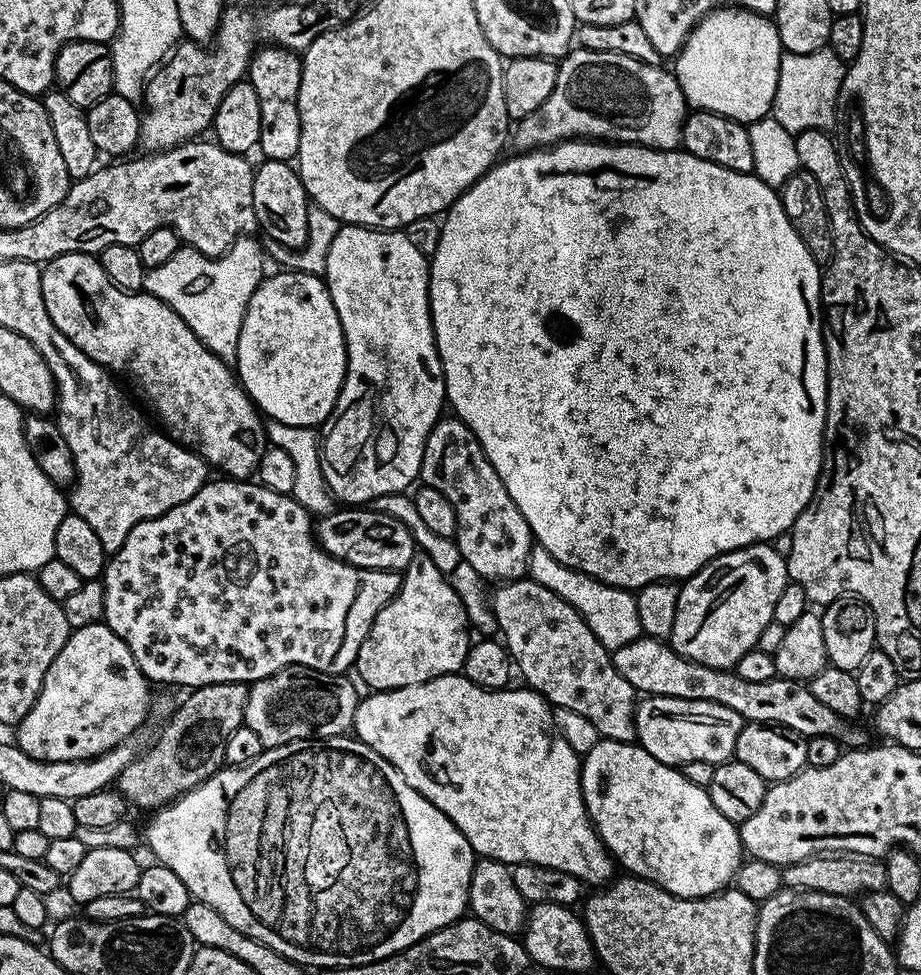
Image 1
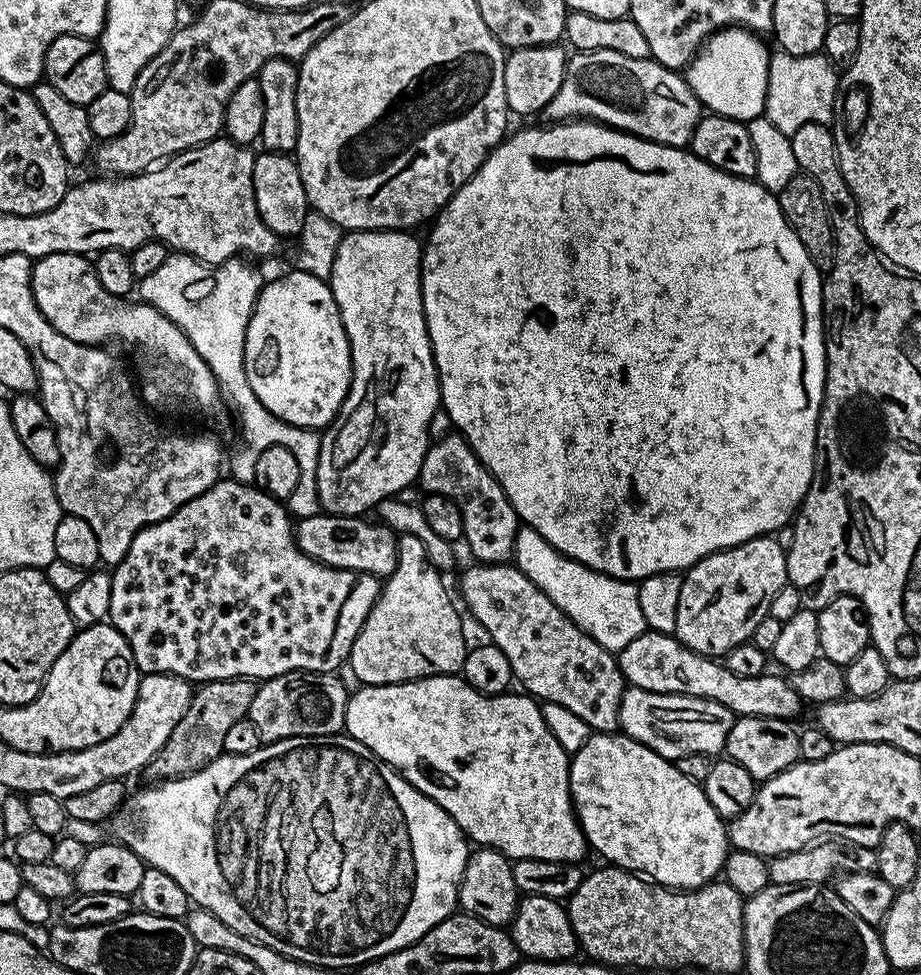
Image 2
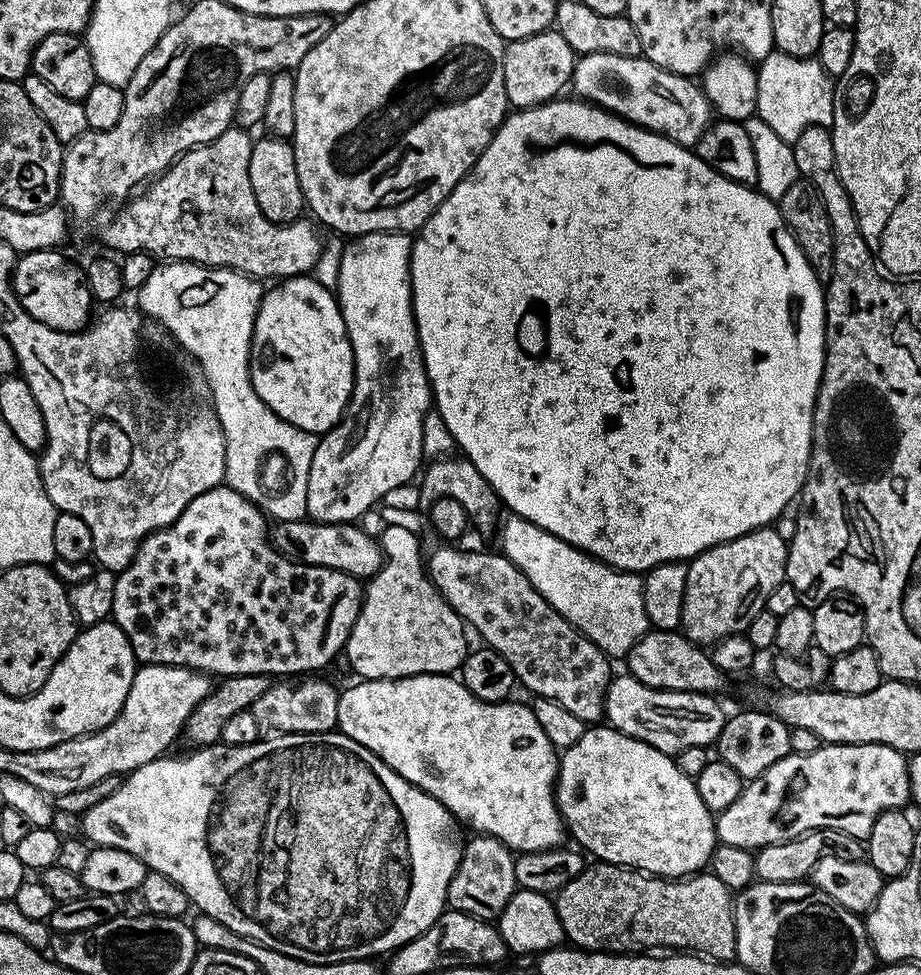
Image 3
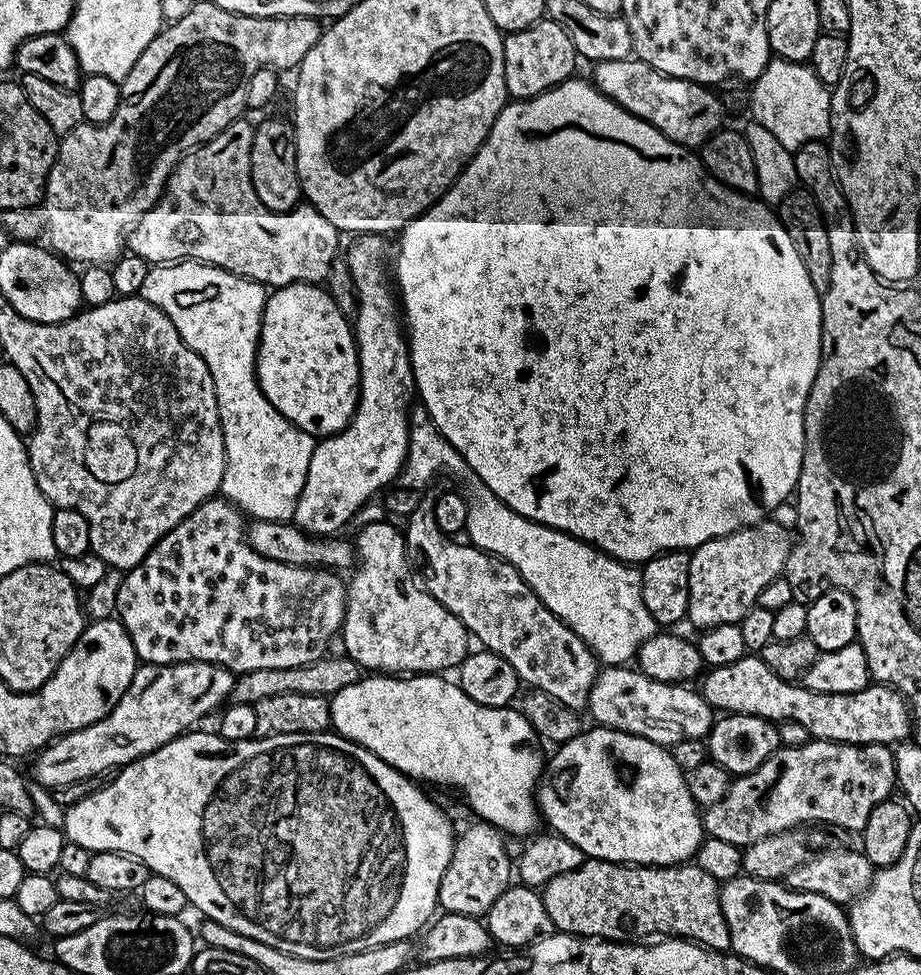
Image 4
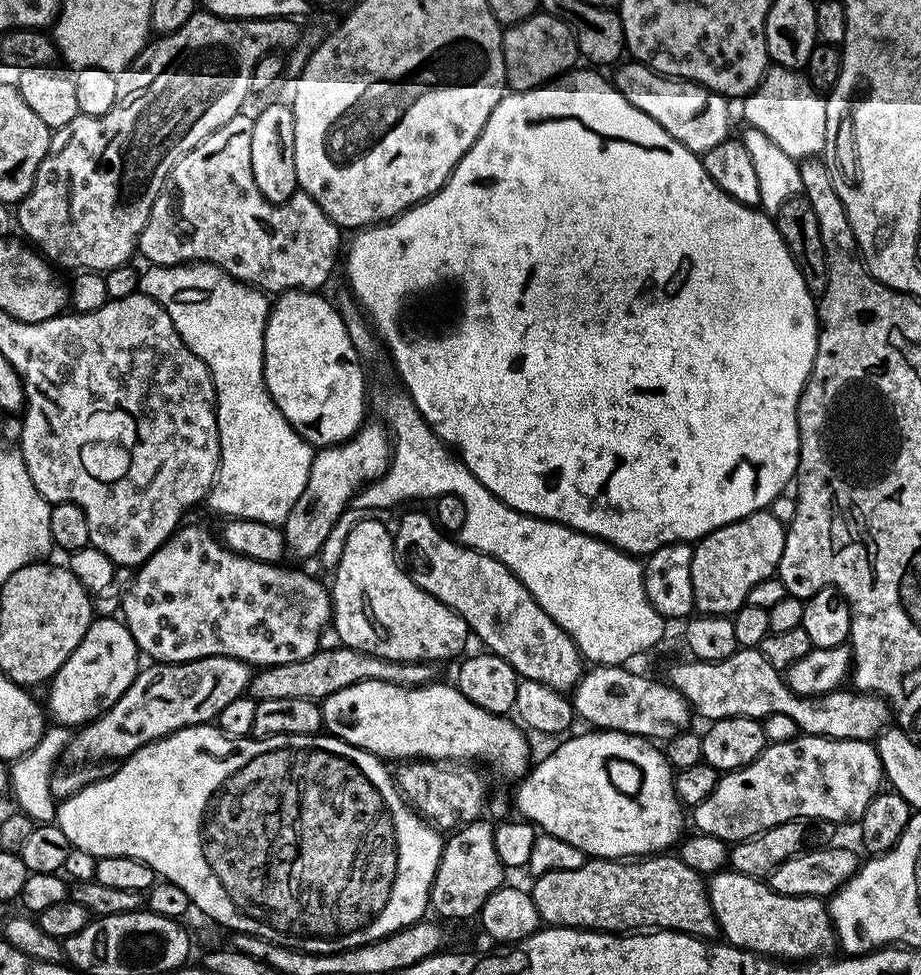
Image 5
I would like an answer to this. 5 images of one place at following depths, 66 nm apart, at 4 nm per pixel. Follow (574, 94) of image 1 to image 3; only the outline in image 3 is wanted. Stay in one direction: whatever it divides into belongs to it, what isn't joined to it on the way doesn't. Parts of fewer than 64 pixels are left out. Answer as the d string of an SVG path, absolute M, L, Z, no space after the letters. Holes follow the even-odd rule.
M586 54L576 61L572 75L571 91L579 99L597 104L607 112L613 112L640 128L656 132L681 144L695 149L698 138L714 116L708 103L708 95L695 79L668 72L654 66L643 58L619 56L618 54Z

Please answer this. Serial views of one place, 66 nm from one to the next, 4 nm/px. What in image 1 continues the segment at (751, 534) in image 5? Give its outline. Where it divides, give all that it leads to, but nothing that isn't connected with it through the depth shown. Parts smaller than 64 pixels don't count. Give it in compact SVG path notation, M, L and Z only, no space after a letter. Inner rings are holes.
M761 542L758 544L747 544L744 548L736 548L732 552L723 552L720 556L716 556L710 562L706 562L706 566L698 569L693 576L680 584L680 593L678 594L678 614L674 614L674 630L670 637L670 643L674 651L682 658L686 658L690 662L698 662L702 666L710 666L711 668L735 669L736 663L743 658L751 648L757 647L762 630L766 630L768 624L773 623L772 615L774 614L774 606L778 602L778 598L782 594L782 590L786 590L789 583L788 579L788 561L778 554L771 543Z

